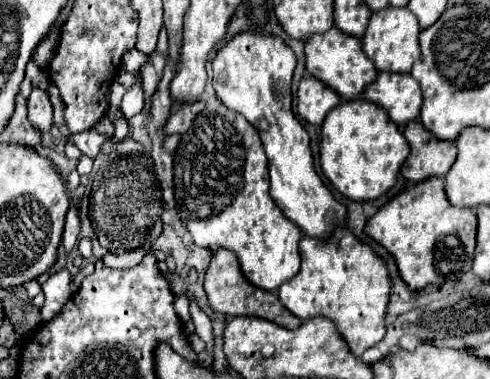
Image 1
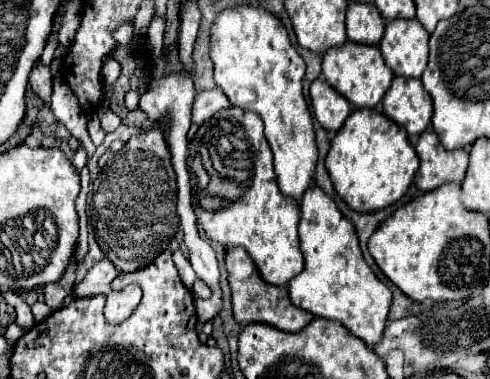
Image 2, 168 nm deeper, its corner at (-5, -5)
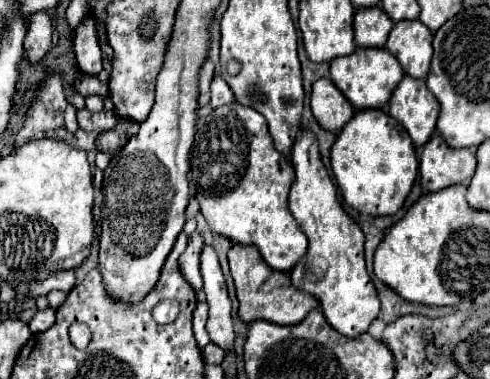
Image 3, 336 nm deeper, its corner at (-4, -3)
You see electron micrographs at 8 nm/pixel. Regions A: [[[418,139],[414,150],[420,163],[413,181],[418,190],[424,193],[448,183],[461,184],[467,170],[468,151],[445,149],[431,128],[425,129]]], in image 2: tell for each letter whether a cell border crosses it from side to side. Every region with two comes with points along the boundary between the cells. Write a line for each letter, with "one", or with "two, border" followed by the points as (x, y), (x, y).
A: one

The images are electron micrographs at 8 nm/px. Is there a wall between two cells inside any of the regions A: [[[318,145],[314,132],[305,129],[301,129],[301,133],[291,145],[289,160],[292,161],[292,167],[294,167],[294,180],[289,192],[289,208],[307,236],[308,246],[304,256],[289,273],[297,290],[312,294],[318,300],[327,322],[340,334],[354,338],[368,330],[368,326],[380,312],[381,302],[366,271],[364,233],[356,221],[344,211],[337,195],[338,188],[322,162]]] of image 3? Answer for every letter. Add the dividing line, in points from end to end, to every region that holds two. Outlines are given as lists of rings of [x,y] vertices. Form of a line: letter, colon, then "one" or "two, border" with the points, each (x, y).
A: one

